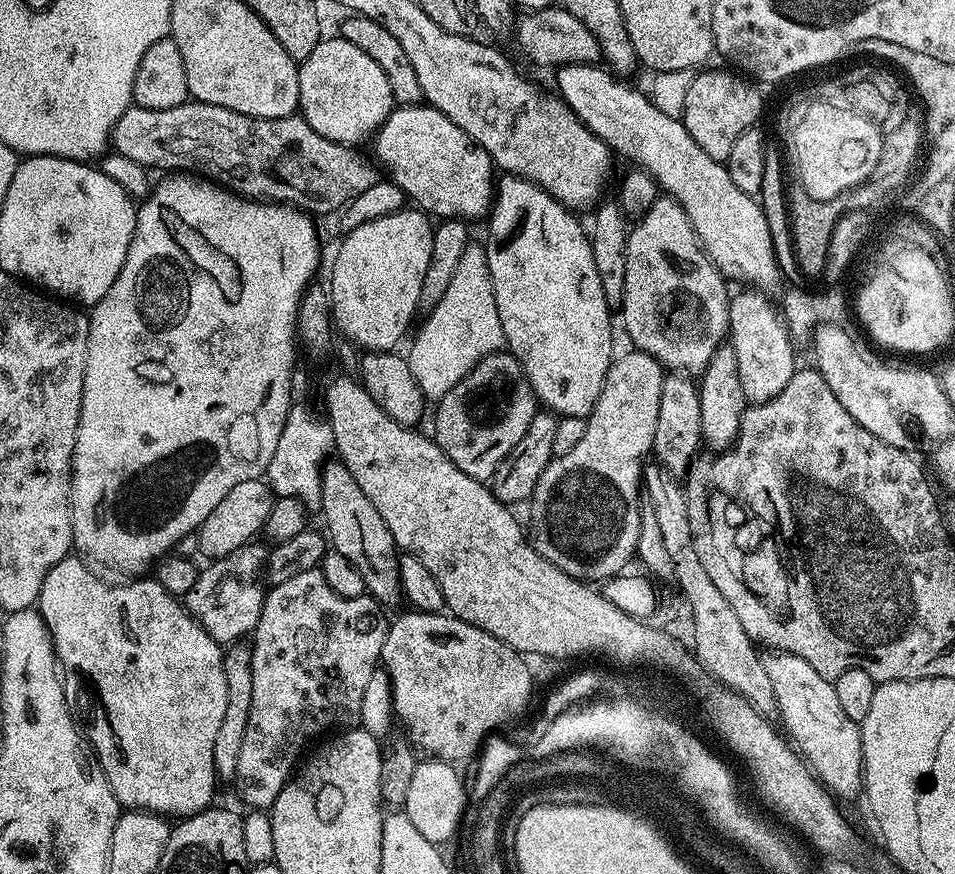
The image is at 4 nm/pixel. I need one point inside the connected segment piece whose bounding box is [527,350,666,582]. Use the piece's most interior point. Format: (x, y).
(585, 517)

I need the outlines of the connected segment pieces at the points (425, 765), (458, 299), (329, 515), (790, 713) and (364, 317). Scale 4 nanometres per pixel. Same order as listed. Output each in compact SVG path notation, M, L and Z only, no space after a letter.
M424 758L419 761L414 770L414 778L410 781L406 793L406 802L402 810L414 822L414 826L425 838L434 845L444 846L444 843L457 835L465 815L464 784L456 773L457 765L447 760Z
M476 242L469 243L454 269L454 278L450 278L450 287L446 294L442 294L442 302L438 302L438 306L434 306L434 310L427 313L425 320L428 321L420 329L415 329L416 337L413 338L408 352L406 351L406 359L410 374L414 376L414 382L418 382L425 401L439 402L452 387L462 382L462 378L477 362L505 347L502 322L498 322L498 306L494 306L488 254L481 245L479 248Z
M329 459L321 470L321 500L318 512L324 515L325 526L323 525L323 527L326 529L326 536L331 547L338 554L343 554L350 562L350 566L354 566L354 570L358 570L358 574L362 574L362 582L367 595L384 606L394 603L396 599L399 601L402 593L398 571L398 549L394 538L390 534L386 522L382 522L382 514L378 514L378 510L374 510L374 502L370 502L370 498L366 498L366 494L362 494L362 486L358 486L358 482L354 482L354 474L350 474L350 470L346 470L346 466L340 463L339 459Z
M772 650L767 655L763 661L766 675L774 685L776 712L784 722L796 750L831 793L837 797L859 797L864 786L860 724L842 711L835 683L822 678L810 662L802 662L802 658L794 654Z
M408 206L394 214L386 214L386 218L374 218L374 222L366 222L343 237L332 264L330 299L332 319L345 341L351 341L360 350L391 352L403 338L404 331L413 327L412 315L417 315L420 307L422 278L430 262L433 227L433 221L425 213Z

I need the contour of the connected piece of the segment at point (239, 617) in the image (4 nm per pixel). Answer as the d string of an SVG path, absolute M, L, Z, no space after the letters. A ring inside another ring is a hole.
M246 543L225 557L213 559L208 564L209 568L201 567L198 582L194 582L194 587L182 598L188 612L221 646L235 643L242 639L240 637L254 632L261 617L266 591L262 573L266 568L269 549L256 543Z

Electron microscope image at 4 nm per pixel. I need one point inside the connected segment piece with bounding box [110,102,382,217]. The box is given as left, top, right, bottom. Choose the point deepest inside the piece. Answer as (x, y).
(280, 160)

